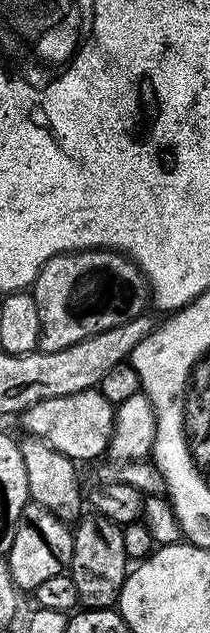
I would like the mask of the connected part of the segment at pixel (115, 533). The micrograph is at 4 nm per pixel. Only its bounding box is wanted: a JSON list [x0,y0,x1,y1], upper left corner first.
[68,513,128,609]

